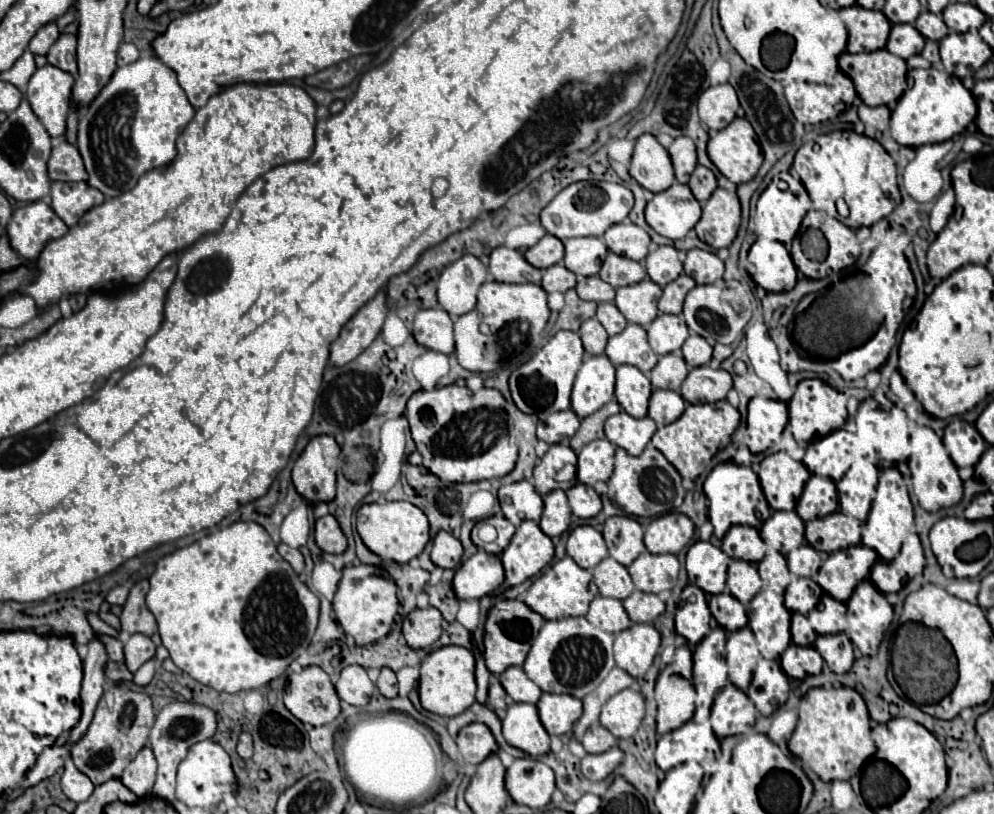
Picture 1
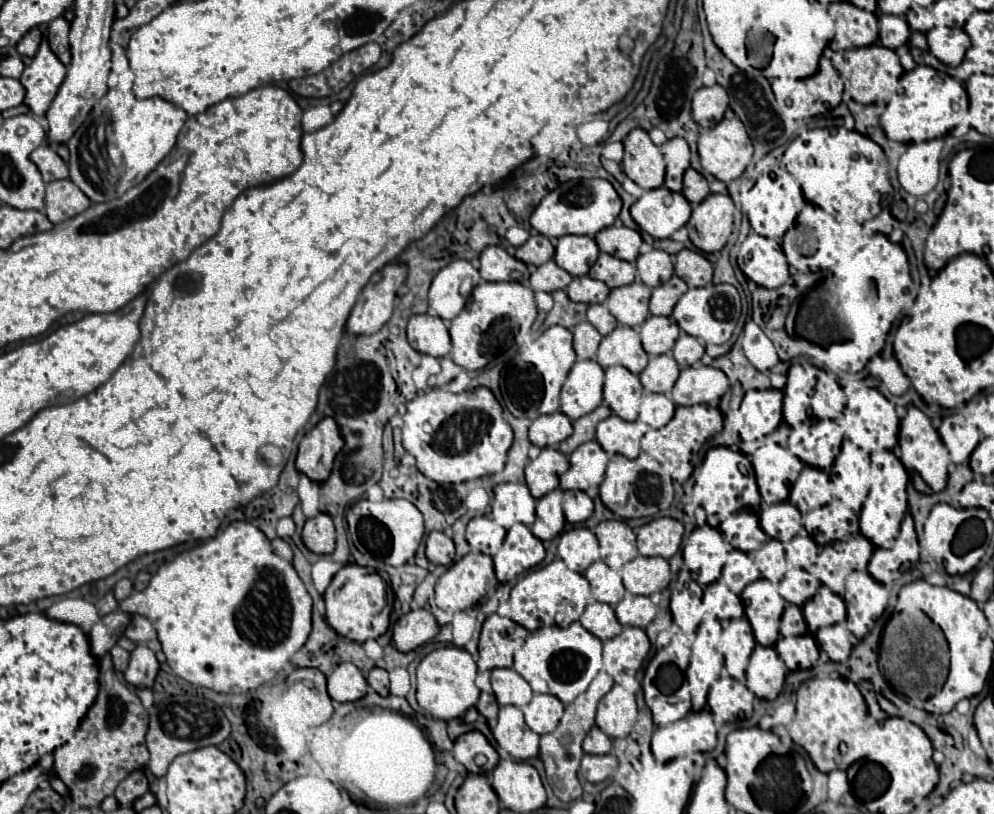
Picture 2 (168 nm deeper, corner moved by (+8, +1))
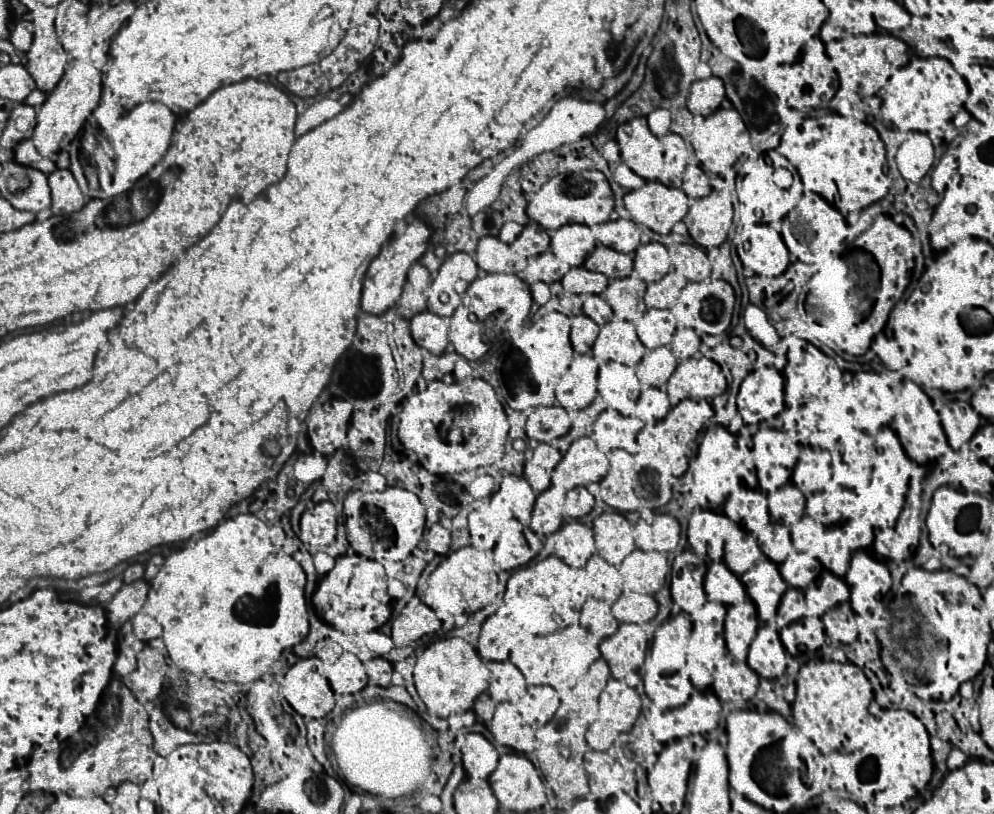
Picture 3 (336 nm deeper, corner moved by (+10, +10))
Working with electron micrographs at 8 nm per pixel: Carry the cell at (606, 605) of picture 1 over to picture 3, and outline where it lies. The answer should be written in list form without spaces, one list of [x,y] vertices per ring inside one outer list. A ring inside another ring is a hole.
[[[592,596],[584,602],[578,622],[598,638],[612,636],[620,626],[620,622],[614,620],[614,616],[612,616],[610,606],[598,598],[592,598]]]

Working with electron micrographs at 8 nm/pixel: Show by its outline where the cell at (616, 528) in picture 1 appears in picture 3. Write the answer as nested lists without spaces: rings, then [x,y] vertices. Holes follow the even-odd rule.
[[[602,512],[594,520],[594,534],[600,556],[610,564],[618,564],[636,548],[632,526],[620,512]]]

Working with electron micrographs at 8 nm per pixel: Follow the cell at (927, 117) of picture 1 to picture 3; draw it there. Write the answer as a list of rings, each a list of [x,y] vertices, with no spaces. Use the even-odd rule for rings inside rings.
[[[912,58],[910,64],[900,68],[900,78],[894,92],[882,102],[880,116],[884,122],[890,122],[894,128],[904,132],[932,132],[952,120],[964,108],[966,98],[968,84],[946,58]]]

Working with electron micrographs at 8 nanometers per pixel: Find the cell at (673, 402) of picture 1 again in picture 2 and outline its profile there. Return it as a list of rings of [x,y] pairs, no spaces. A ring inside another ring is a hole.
[[[642,387],[636,421],[640,421],[644,425],[644,435],[662,429],[674,417],[674,411],[676,411],[676,405],[672,399],[668,399],[662,393],[644,391],[644,387]]]

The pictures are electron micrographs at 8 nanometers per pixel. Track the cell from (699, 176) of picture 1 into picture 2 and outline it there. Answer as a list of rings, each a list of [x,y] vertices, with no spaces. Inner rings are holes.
[[[688,169],[684,173],[684,189],[682,195],[690,201],[690,203],[700,203],[704,201],[704,197],[708,197],[708,181],[694,169]]]

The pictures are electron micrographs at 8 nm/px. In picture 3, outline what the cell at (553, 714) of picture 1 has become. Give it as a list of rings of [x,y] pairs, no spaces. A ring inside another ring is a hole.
[[[532,686],[520,700],[520,714],[526,724],[542,726],[552,720],[560,706],[556,690],[550,686]]]

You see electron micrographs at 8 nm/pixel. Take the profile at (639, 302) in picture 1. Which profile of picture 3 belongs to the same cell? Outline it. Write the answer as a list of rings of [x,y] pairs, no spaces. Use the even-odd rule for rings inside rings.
[[[634,276],[628,278],[614,278],[610,280],[604,298],[612,306],[616,318],[630,320],[636,328],[636,322],[642,318],[646,304],[644,304],[644,292],[646,292],[646,282],[638,280]]]

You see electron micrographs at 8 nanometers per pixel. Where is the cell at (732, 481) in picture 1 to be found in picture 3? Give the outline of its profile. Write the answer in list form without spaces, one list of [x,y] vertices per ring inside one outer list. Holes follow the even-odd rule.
[[[712,426],[704,432],[700,438],[696,458],[690,464],[690,476],[696,488],[706,496],[708,504],[712,508],[722,508],[724,502],[728,500],[730,492],[734,486],[742,484],[742,474],[740,474],[740,452],[738,452],[738,436],[726,432],[720,426]]]

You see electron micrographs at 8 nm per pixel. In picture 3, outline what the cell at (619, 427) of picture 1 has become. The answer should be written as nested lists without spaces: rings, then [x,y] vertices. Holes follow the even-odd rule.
[[[614,408],[604,410],[596,422],[592,438],[600,450],[622,448],[626,452],[636,452],[636,434],[642,430],[642,420],[624,416]]]

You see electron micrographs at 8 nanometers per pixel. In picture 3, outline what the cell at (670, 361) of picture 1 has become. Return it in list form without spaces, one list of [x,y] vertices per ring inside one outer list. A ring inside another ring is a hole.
[[[670,342],[668,346],[660,346],[660,348],[646,348],[644,358],[636,366],[636,374],[644,384],[664,390],[676,366],[678,360],[672,354],[672,342]]]

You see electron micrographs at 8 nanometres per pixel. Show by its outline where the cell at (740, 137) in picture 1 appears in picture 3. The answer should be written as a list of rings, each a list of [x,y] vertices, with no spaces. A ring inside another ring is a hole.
[[[734,107],[718,108],[712,116],[704,118],[696,130],[692,132],[692,146],[696,150],[696,156],[700,160],[700,164],[714,172],[714,174],[724,174],[728,168],[732,168],[736,164],[736,160],[744,154],[746,146],[748,146],[748,130],[746,124],[742,120],[742,116],[734,110]]]

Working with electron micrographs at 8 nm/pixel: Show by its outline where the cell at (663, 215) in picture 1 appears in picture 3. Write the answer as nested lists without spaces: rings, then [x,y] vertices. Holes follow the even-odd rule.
[[[660,180],[646,182],[642,188],[628,192],[624,196],[624,206],[632,214],[632,220],[640,226],[646,226],[658,234],[668,234],[676,222],[680,222],[686,216],[688,210],[688,196],[680,188],[670,188],[662,184]]]

